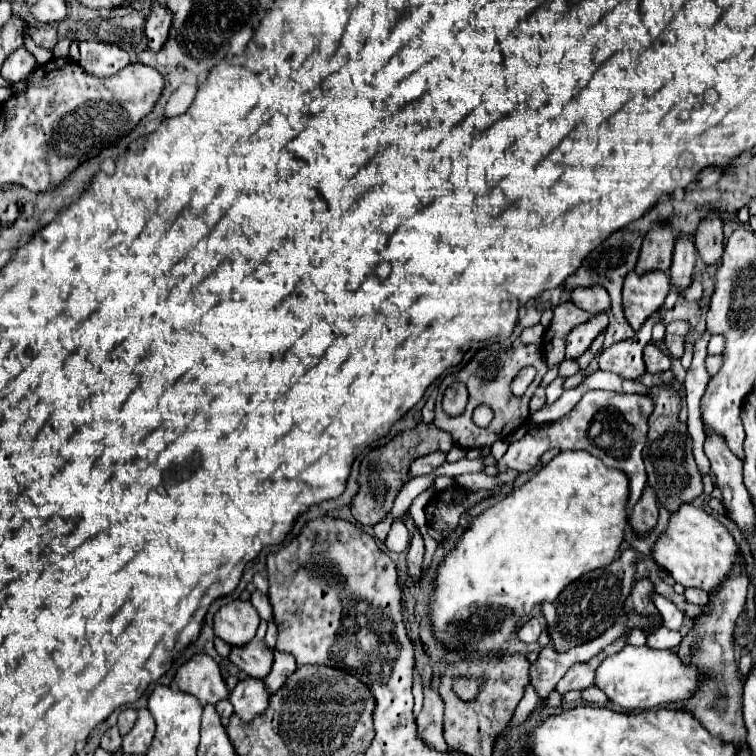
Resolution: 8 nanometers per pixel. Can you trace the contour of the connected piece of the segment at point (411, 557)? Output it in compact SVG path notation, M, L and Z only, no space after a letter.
M416 528L414 534L412 534L412 542L410 542L408 554L406 554L408 574L410 574L410 580L412 580L412 582L418 582L418 580L420 580L422 556L424 556L424 542L422 542L422 536L420 536L420 532L418 532L418 528Z

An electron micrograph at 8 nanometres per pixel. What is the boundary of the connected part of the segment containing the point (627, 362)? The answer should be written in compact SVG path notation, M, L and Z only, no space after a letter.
M660 312L654 314L654 316L638 330L638 336L636 336L636 338L626 340L626 342L612 344L610 348L604 348L602 354L600 354L600 358L598 358L600 370L608 370L608 372L620 374L620 376L630 378L630 380L640 378L640 376L646 372L646 366L644 366L644 360L642 360L642 350L644 350L644 346L650 342L652 326L654 326L658 320L660 320Z

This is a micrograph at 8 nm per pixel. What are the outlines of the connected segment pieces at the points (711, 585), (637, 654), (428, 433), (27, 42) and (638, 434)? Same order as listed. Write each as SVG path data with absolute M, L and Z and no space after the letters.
M688 504L682 506L674 518L670 518L668 528L658 538L652 554L656 564L668 570L684 588L702 588L708 594L716 594L726 578L730 578L734 572L734 564L738 562L738 544L722 522L718 522L706 510Z
M624 646L622 652L608 656L596 670L596 686L622 710L650 710L690 700L704 682L704 672L686 664L670 650L652 650L648 646Z
M420 422L416 428L404 430L402 434L392 438L386 446L372 450L360 466L360 478L358 478L360 492L356 494L352 502L352 508L350 508L352 516L364 526L376 526L378 522L382 522L394 504L398 488L402 488L402 480L408 474L410 464L420 456L426 456L438 450L446 452L446 448L452 448L452 446L454 444L452 444L450 434L438 430L436 426L426 426Z
M26 34L26 38L24 38L24 46L34 54L34 58L38 60L40 66L46 64L46 62L52 58L52 52L50 52L50 50L44 50L44 48L40 48L40 46L36 46L28 34Z
M590 390L574 406L574 410L570 414L566 414L564 418L550 422L550 424L532 426L524 438L512 442L508 452L498 462L498 470L500 468L506 468L506 470L512 468L518 472L530 472L538 464L540 456L550 448L586 450L592 456L600 458L606 466L612 466L612 468L626 472L626 476L630 480L628 508L632 508L638 502L638 498L642 496L642 490L646 486L642 448L646 444L648 418L650 418L652 410L654 410L654 402L650 396Z

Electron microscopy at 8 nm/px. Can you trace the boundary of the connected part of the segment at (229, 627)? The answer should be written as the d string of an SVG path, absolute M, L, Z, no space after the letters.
M234 600L222 606L214 618L214 632L230 646L246 646L260 626L260 616L250 602Z

